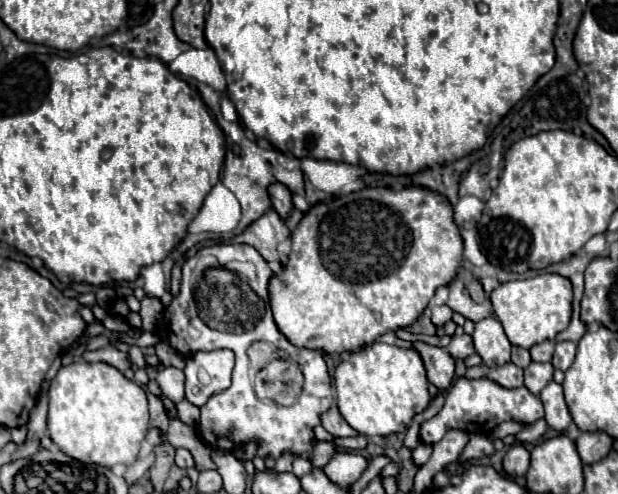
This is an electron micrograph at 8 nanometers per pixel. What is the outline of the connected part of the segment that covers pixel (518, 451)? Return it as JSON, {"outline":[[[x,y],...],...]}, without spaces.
{"outline":[[[523,444],[511,446],[511,450],[503,458],[503,470],[509,476],[525,476],[527,468],[529,468],[529,452],[527,452],[527,448]]]}

